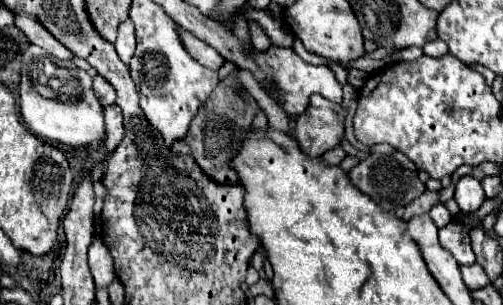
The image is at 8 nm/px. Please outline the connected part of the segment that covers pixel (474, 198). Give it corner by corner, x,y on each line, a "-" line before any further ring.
461,176
455,186
455,200
461,212
475,212
485,202
485,192
481,182
473,176

